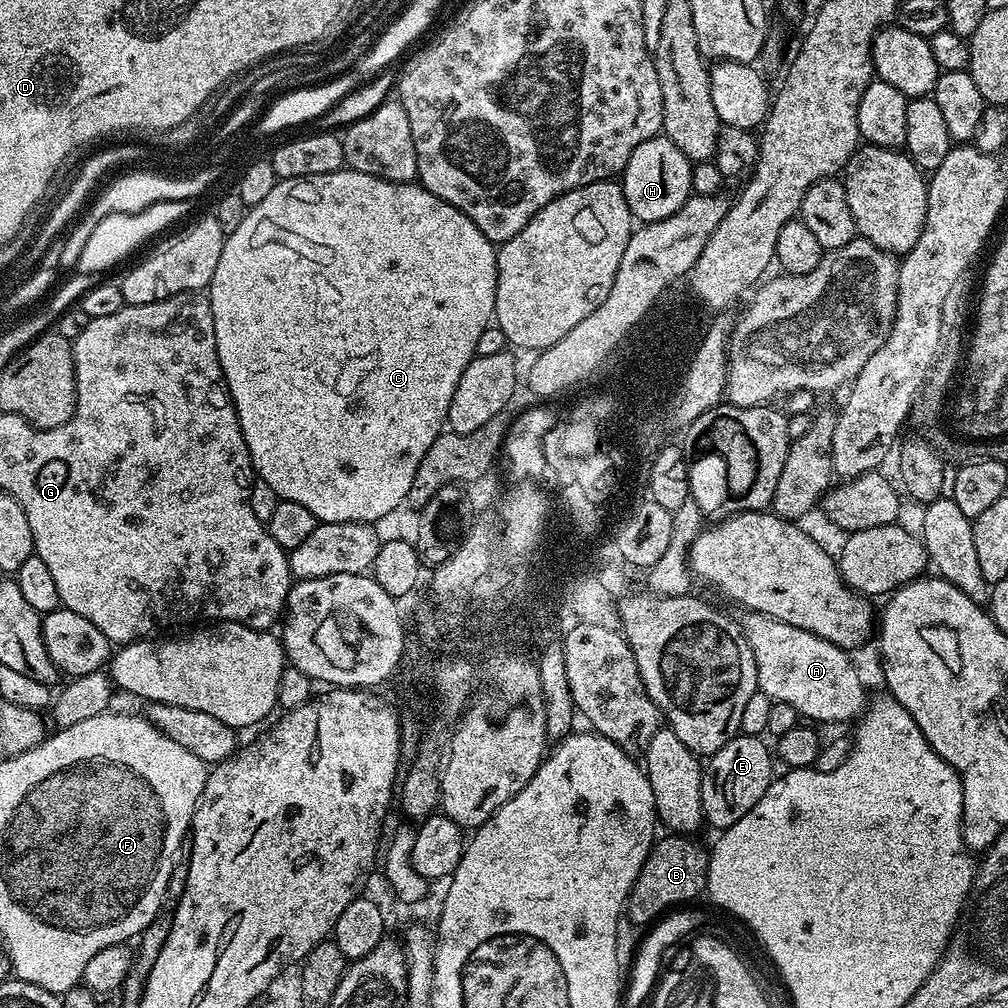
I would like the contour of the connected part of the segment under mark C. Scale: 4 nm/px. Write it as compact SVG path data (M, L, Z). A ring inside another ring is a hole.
M351 170L280 180L262 202L245 211L238 230L224 240L222 258L218 258L214 278L207 286L206 299L214 318L214 338L224 385L236 407L252 467L255 475L274 490L277 498L302 502L321 524L376 524L407 501L418 462L422 462L426 450L430 450L440 433L445 431L454 386L458 386L462 370L466 370L468 363L477 356L478 338L496 315L497 251L497 245L488 240L462 210L430 194L430 190L419 183L395 184Z

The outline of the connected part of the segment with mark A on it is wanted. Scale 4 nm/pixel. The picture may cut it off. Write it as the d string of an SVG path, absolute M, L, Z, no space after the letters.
M748 612L745 617L742 631L754 654L759 691L765 692L773 702L794 706L803 719L804 716L808 719L805 721L817 725L844 724L863 716L864 684L845 649L826 642L826 638L818 638L818 634L798 630L798 626L778 622L761 612Z

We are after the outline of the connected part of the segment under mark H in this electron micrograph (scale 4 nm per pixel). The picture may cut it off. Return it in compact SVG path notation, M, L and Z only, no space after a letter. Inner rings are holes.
M661 134L642 142L634 154L630 154L630 162L626 162L622 173L622 187L628 209L640 224L653 224L665 220L675 214L693 195L692 170L694 164Z

